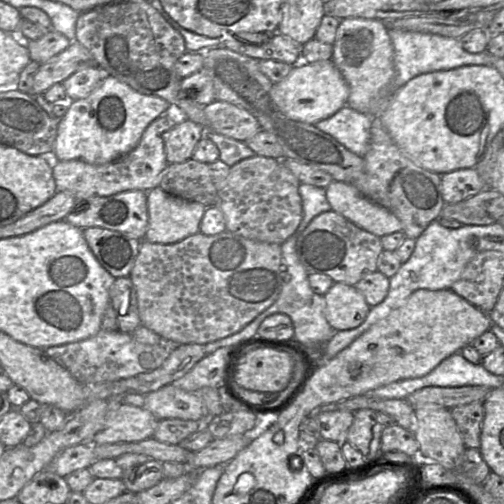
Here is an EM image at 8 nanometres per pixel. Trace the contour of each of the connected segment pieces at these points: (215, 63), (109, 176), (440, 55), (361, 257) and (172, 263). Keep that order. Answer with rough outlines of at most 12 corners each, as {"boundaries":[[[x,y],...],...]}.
{"boundaries":[[[203,53],[215,101],[250,112],[283,159],[353,182],[363,157],[314,124],[285,116],[258,59]],[[162,114],[106,164],[53,161],[57,191],[93,197],[159,187],[168,166]],[[388,29],[394,92],[420,74],[491,66],[459,39]],[[330,210],[299,235],[308,273],[355,286],[377,271],[378,236]],[[226,230],[142,240],[129,278],[169,344],[237,333],[277,300],[281,245]]]}

